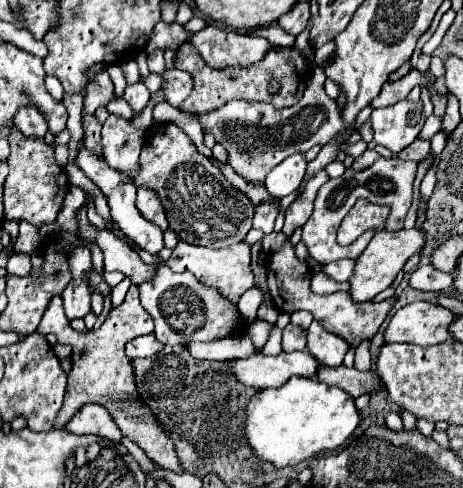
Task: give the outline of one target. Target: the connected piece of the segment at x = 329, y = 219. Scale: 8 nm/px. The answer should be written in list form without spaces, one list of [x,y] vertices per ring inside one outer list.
[[[367,149],[361,157],[355,159],[355,163],[345,169],[345,173],[337,179],[329,179],[329,183],[325,183],[325,187],[321,187],[317,191],[317,199],[315,199],[315,209],[313,209],[313,215],[311,219],[303,225],[303,243],[307,245],[309,249],[309,255],[325,265],[325,263],[331,263],[331,261],[337,261],[337,259],[357,259],[367,243],[371,241],[373,237],[373,231],[367,231],[365,235],[361,235],[361,239],[353,241],[351,245],[347,247],[341,247],[337,241],[335,241],[335,235],[337,235],[337,229],[343,221],[343,217],[349,213],[349,209],[355,205],[355,201],[359,197],[365,197],[369,199],[371,203],[385,203],[391,207],[391,213],[389,213],[389,219],[387,219],[387,231],[399,231],[403,229],[403,219],[411,207],[411,201],[413,201],[413,181],[415,181],[415,171],[417,171],[417,163],[415,161],[403,161],[399,157],[391,157],[391,159],[383,159],[377,151],[371,151]]]

